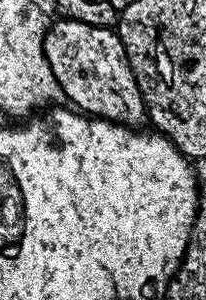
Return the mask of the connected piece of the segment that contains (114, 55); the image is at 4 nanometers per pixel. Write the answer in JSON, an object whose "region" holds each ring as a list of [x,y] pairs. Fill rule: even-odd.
{"region":[[[57,18],[56,24],[49,26],[44,32],[44,52],[46,61],[62,89],[64,99],[73,108],[83,114],[97,119],[106,119],[110,123],[120,123],[129,129],[140,129],[146,123],[144,98],[138,89],[138,81],[130,69],[130,61],[126,57],[126,49],[122,45],[119,34],[110,27],[95,27],[80,21]]]}

